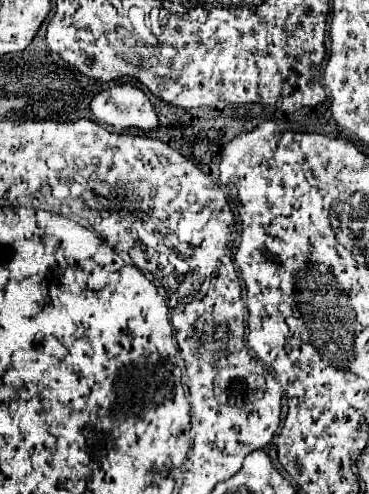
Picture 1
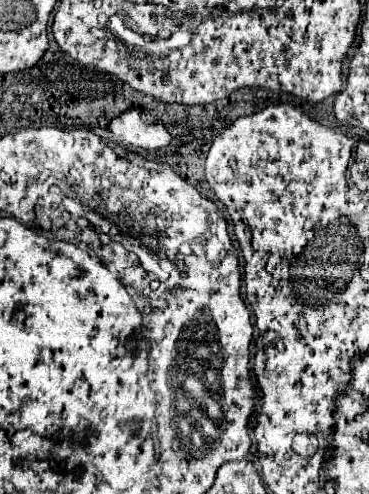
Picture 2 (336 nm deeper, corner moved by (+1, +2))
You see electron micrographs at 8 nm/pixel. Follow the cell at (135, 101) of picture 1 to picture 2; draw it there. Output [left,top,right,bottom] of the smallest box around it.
[110,108,172,150]

